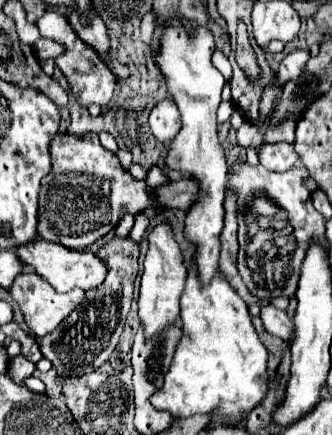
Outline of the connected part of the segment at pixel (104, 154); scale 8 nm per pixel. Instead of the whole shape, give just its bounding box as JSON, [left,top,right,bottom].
[37,133,199,249]

